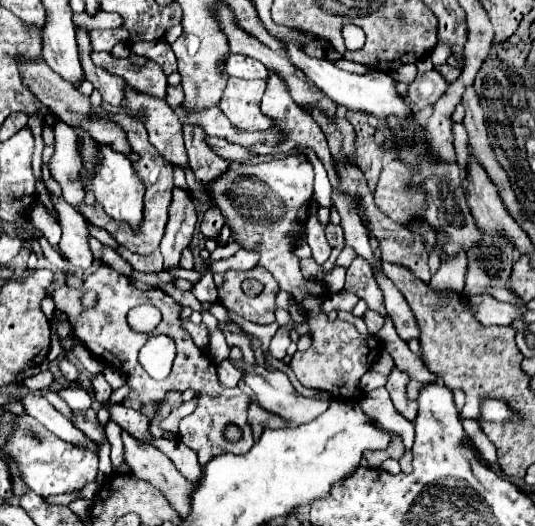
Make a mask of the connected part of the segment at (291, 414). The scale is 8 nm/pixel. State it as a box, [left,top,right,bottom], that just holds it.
[229,347,332,426]

